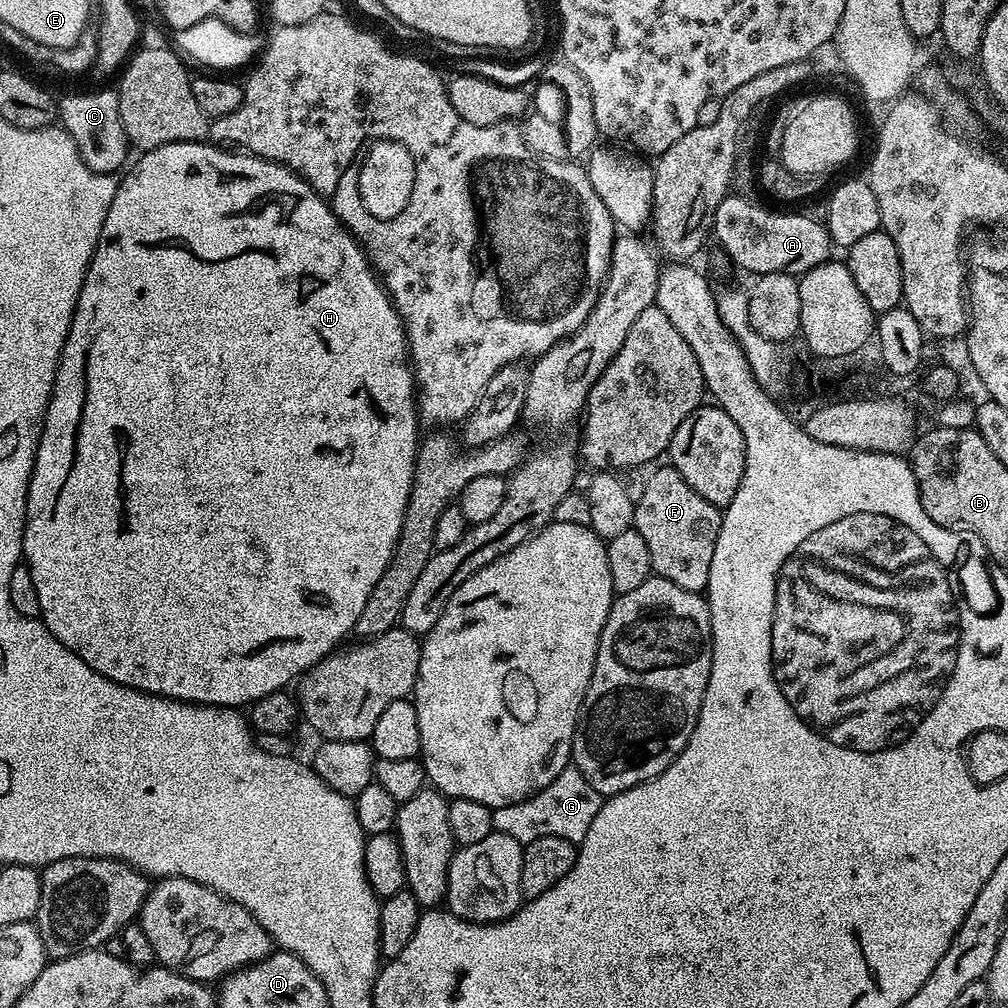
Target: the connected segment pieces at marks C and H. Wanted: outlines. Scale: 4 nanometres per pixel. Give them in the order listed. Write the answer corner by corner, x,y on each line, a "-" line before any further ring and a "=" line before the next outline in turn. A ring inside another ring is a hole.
115,91
80,92
77,96
66,97
64,101
61,99
58,120
78,146
81,158
92,172
116,174
116,171
119,173
125,167
124,159
130,153
130,145
120,117
120,97
=
212,142
164,144
161,148
147,149
141,156
144,157
132,169
129,167
123,173
124,181
121,179
116,185
114,202
110,202
106,222
102,222
98,246
86,270
68,337
60,355
60,365
56,368
56,381
48,400
48,411
44,413
44,428
40,432
36,461
28,483
22,560
30,570
30,578
34,578
34,590
38,590
39,619
50,630
50,634
54,634
62,646
78,654
86,666
116,684
147,692
150,696
183,700
185,704
213,704
216,708
239,709
240,704
251,706
258,698
266,698
266,694
287,689
291,680
292,683
299,681
321,658
337,651
341,643
339,640
355,629
358,614
362,614
362,606
366,606
366,598
370,598
370,590
378,586
378,578
382,578
386,566
392,561
412,493
412,479
416,476
416,453
422,439
422,424
418,419
418,393
414,387
414,373
408,355
408,335
404,332
404,321
396,313
391,296
384,291
380,277
369,264
356,237
333,214
327,200
319,196
305,182
304,177
291,167
240,150
229,150

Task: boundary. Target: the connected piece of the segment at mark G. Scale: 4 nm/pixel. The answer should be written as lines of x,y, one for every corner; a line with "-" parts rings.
569,766
561,770
550,786
538,790
530,798
492,809
492,826
495,831
523,845
534,842
534,838
553,836
566,838
578,846
586,838
586,830
590,830
590,822
594,822
594,814
598,814
601,803
600,792
594,790
590,782
586,782
584,775
575,766

